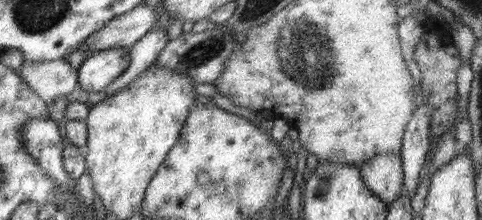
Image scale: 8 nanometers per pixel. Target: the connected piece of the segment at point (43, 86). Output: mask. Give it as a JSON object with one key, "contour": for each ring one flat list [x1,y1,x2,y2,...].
{"contour":[[66,59,35,62,34,64,24,62,17,71,22,76,22,80,45,102,55,100,60,96,66,96,68,93,72,93,74,88,78,86,78,70,72,68]]}

